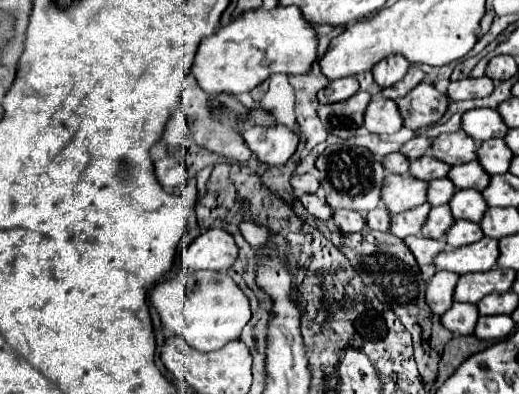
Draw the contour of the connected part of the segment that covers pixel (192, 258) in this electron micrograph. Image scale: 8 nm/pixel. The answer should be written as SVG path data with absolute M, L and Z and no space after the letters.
M207 229L187 247L183 263L189 271L229 271L237 261L237 245L223 229Z

